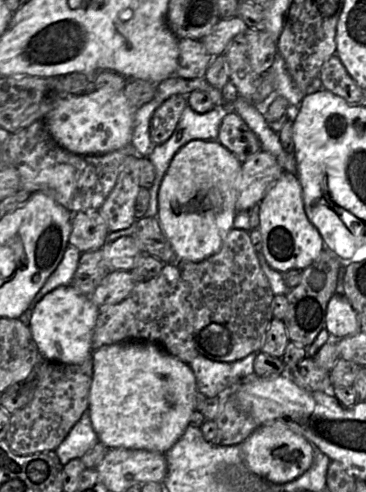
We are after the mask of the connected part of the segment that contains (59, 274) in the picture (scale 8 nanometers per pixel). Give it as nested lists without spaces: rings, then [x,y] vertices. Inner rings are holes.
[[[68,245],[62,260],[55,269],[55,271],[49,276],[45,284],[38,291],[33,298],[29,308],[21,315],[20,320],[25,325],[29,326],[30,315],[35,305],[50,291],[60,286],[67,286],[71,284],[74,273],[78,267],[81,253],[78,249],[72,245]]]

